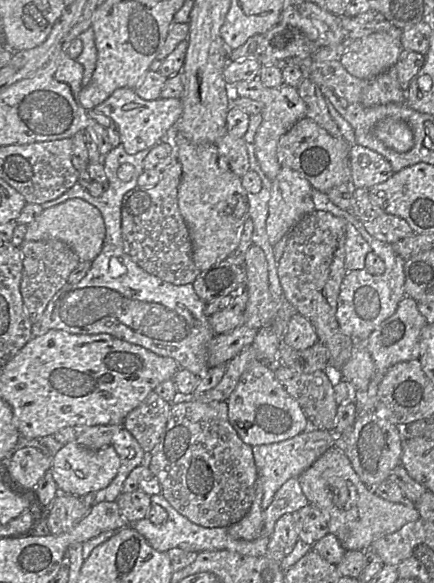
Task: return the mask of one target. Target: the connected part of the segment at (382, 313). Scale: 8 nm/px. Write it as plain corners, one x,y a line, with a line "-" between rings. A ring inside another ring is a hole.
318,190
312,192
312,199
316,210
322,210
333,214
334,216
345,219
353,224
362,237
370,245
372,252
381,258
385,264
385,271
380,275
373,275
366,269
350,270
346,273
340,286
340,292
337,300
336,318
341,331
353,340
367,341
370,335
381,326
381,324
392,316
397,310
399,302
407,296
404,289
405,260
398,255
392,245
382,242
373,236
370,236
365,227
357,217
346,210
335,205
328,197

